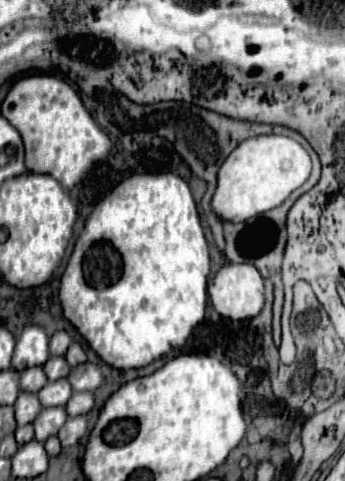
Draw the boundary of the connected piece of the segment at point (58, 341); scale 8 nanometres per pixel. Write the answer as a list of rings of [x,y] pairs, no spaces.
[[[56,331],[50,339],[50,353],[52,355],[64,355],[66,349],[70,347],[70,343],[72,343],[72,339],[66,331]]]

